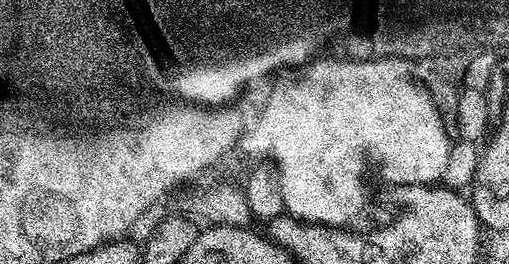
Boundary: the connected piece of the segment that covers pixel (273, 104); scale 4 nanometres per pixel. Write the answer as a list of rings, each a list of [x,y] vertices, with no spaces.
[[[318,57],[313,61],[307,62],[301,68],[300,73],[302,73],[302,76],[299,79],[282,79],[274,83],[272,93],[265,96],[264,115],[259,121],[259,133],[256,136],[256,140],[260,144],[267,144],[269,147],[274,147],[270,159],[273,164],[275,163],[278,166],[276,183],[280,188],[285,210],[295,219],[304,224],[342,227],[350,223],[346,218],[346,215],[351,215],[350,211],[357,216],[363,210],[364,206],[359,202],[358,196],[358,151],[370,151],[370,155],[374,155],[374,159],[382,160],[382,166],[386,169],[386,175],[390,175],[390,185],[399,185],[402,183],[432,185],[443,178],[448,157],[450,156],[452,139],[446,136],[446,127],[442,124],[443,116],[434,104],[430,92],[416,78],[416,71],[411,63],[400,58],[373,57],[358,60],[343,57]]]

